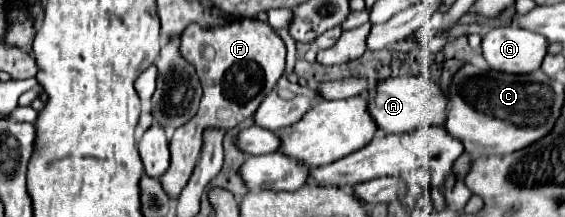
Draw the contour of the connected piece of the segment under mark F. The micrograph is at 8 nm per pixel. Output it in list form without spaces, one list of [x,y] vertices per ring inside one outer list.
[[[239,19],[209,29],[203,29],[199,23],[189,23],[181,33],[179,53],[183,55],[183,59],[187,59],[187,63],[195,67],[203,85],[203,97],[197,115],[183,127],[175,129],[169,145],[171,165],[159,177],[159,183],[163,183],[163,189],[167,191],[167,195],[171,195],[171,199],[177,199],[181,195],[193,167],[197,165],[203,129],[231,129],[237,125],[239,117],[251,117],[283,75],[287,47],[269,23],[263,23],[259,19]]]

